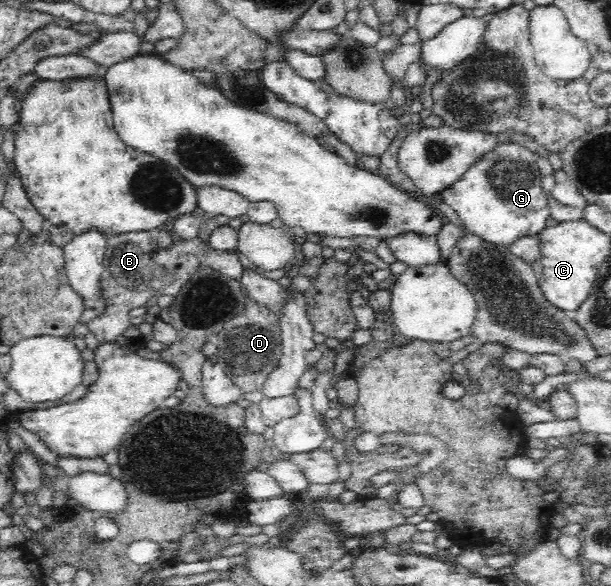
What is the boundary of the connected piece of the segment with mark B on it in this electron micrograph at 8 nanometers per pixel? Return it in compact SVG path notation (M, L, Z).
M148 231L108 237L100 286L109 309L104 316L88 325L90 333L98 340L98 345L116 343L126 326L130 325L129 314L132 309L146 307L148 300L154 296L175 296L200 264L208 264L208 267L239 281L247 269L235 252L220 253L212 249L208 243L202 243L197 237L192 241L179 239L174 245L170 244L170 247L161 247L156 240L152 240Z

